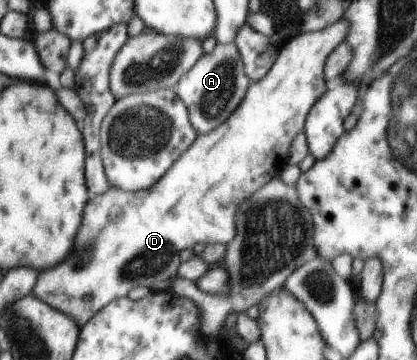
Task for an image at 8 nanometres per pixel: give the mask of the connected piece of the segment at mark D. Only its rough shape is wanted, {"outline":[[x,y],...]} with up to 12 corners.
{"outline":[[342,20],[299,33],[145,191],[85,208],[30,294],[83,326],[181,250],[227,245],[327,90]]}

